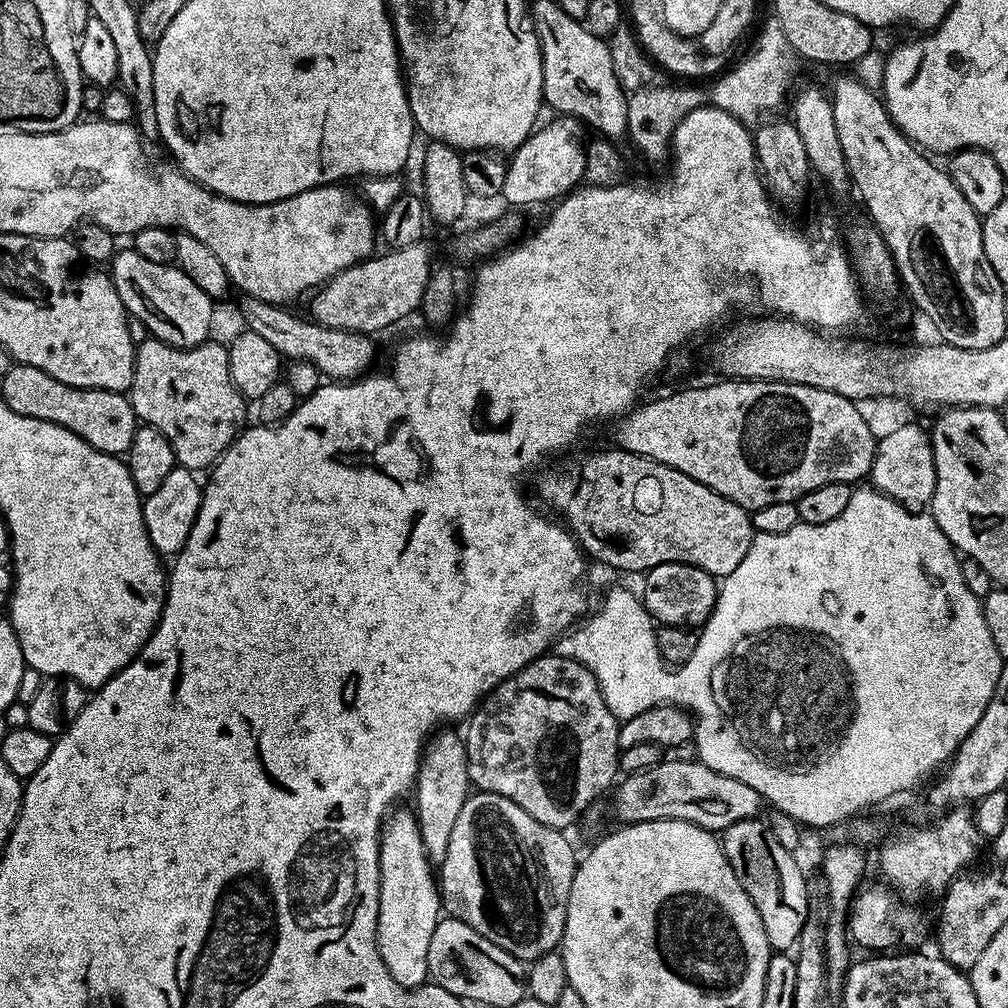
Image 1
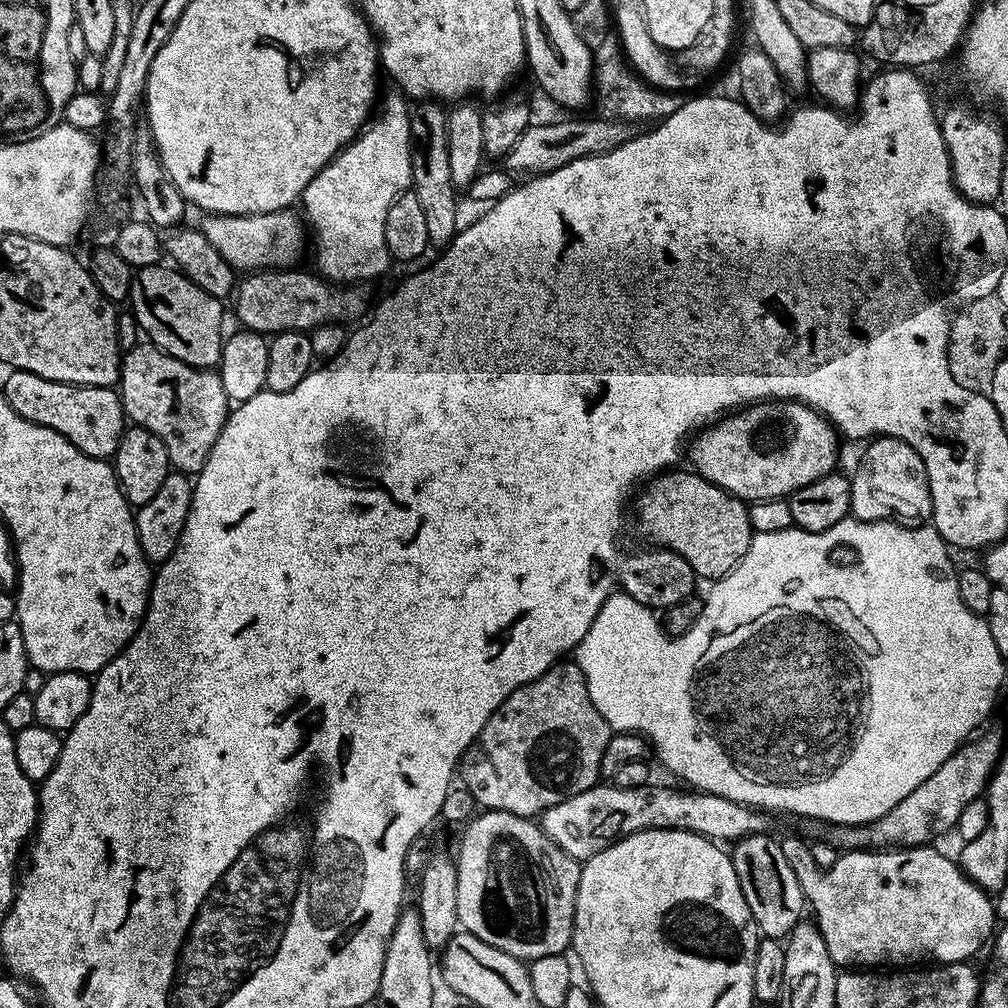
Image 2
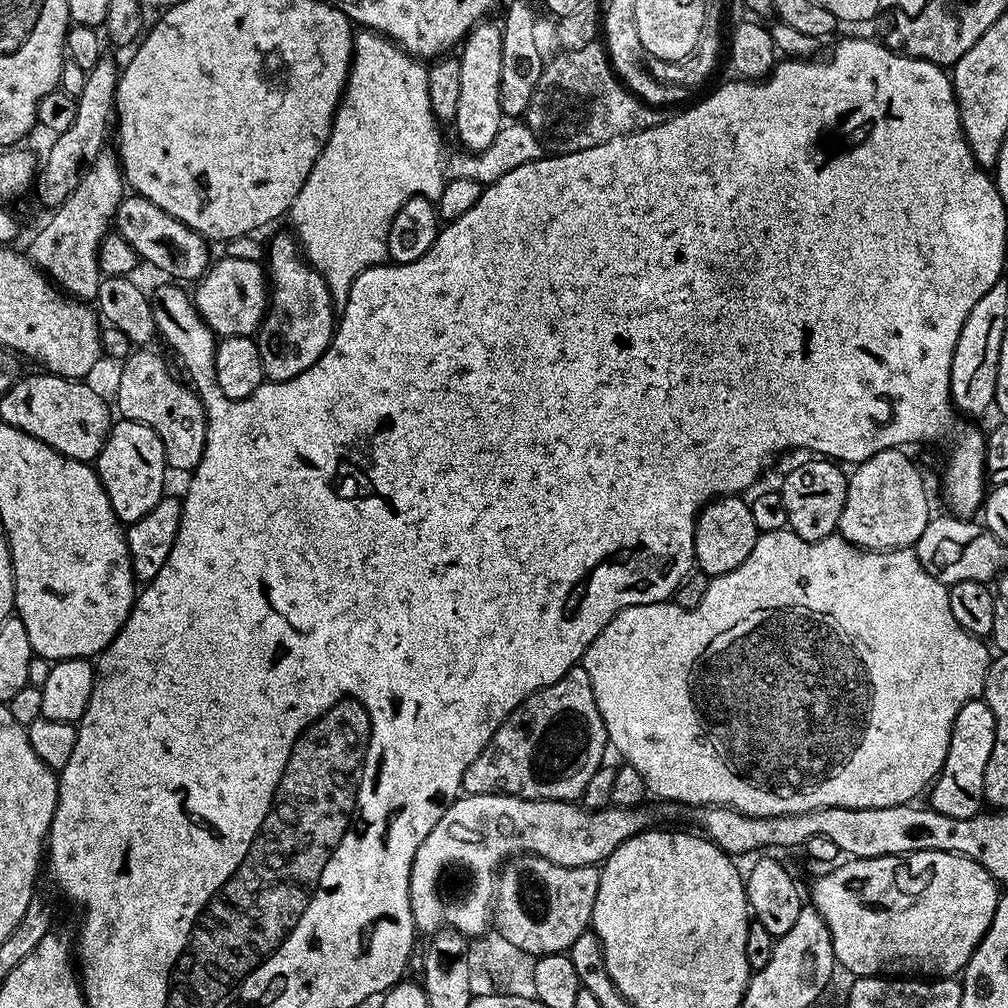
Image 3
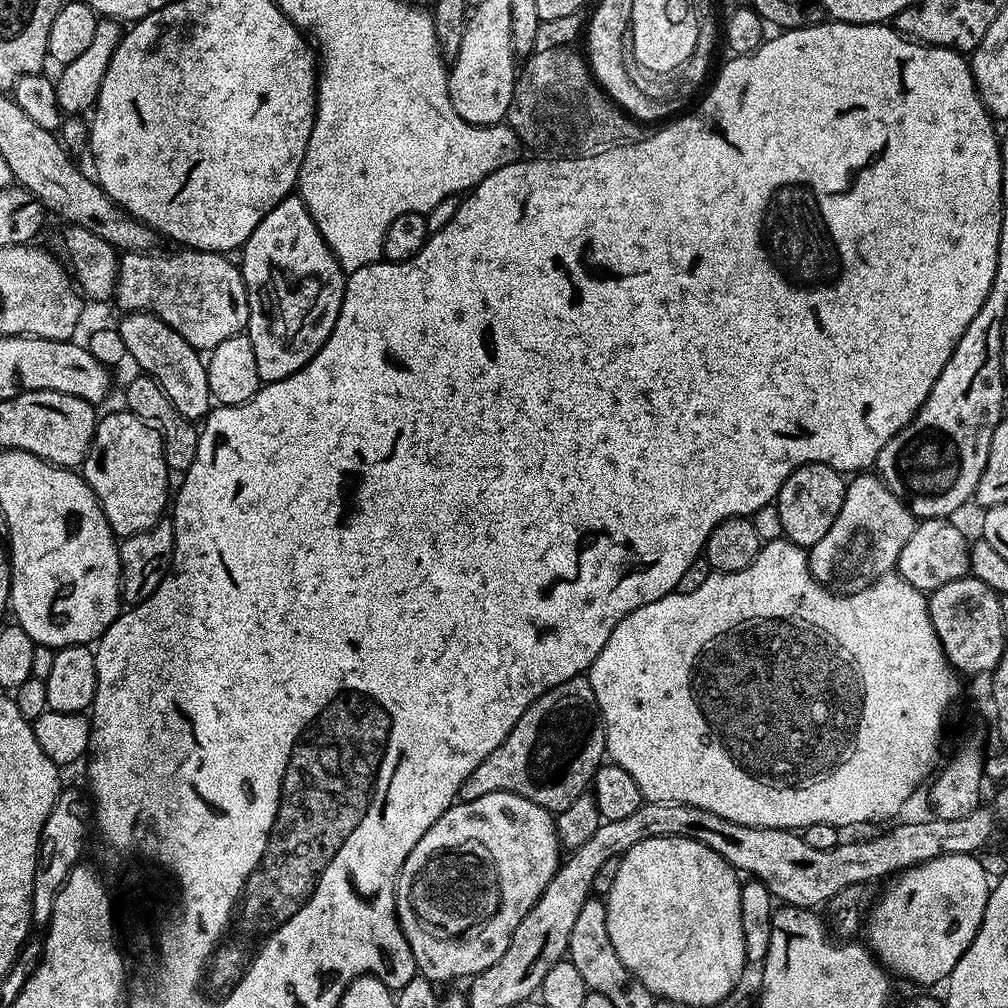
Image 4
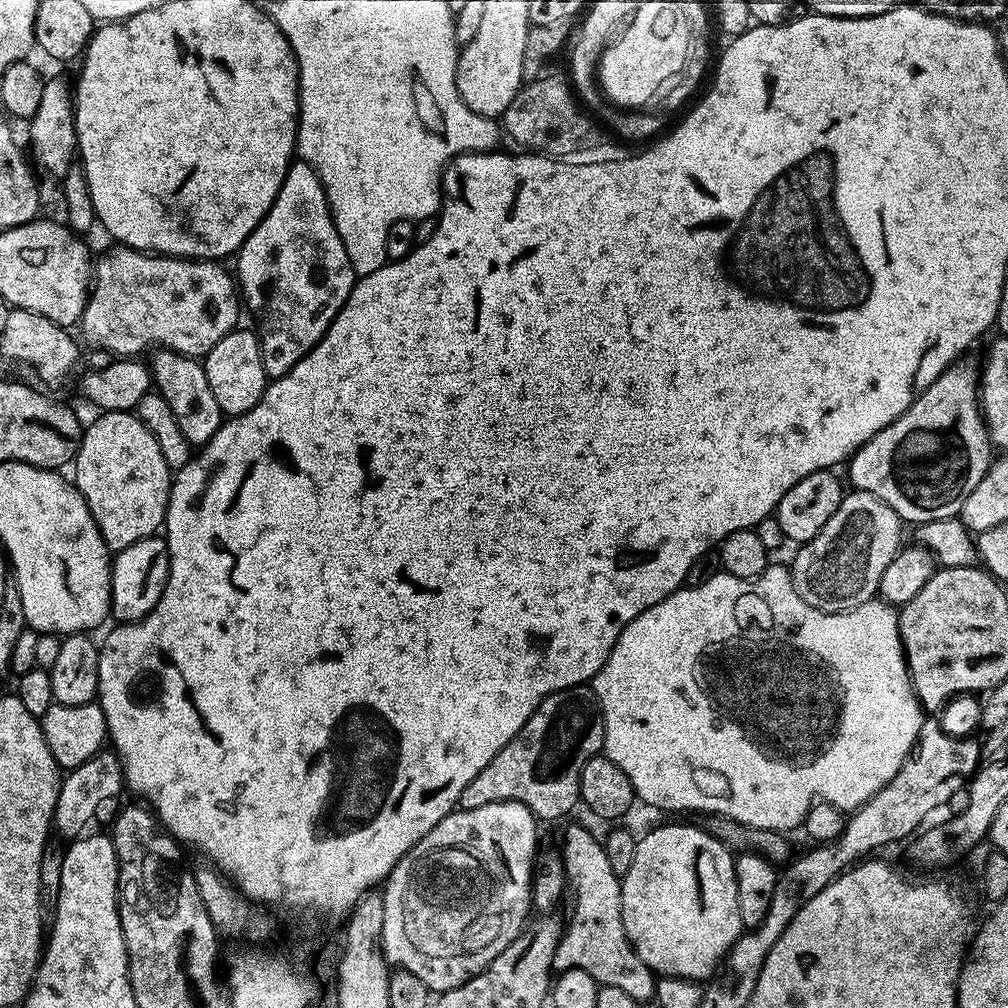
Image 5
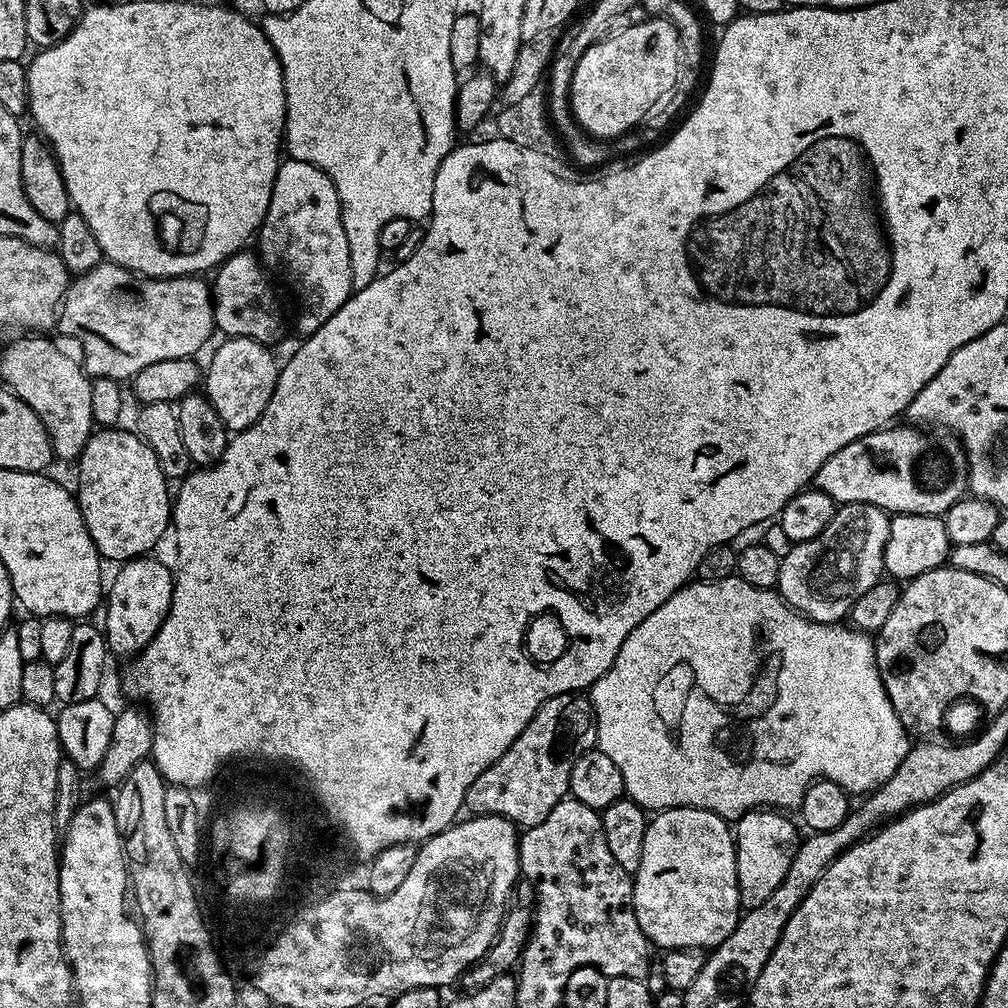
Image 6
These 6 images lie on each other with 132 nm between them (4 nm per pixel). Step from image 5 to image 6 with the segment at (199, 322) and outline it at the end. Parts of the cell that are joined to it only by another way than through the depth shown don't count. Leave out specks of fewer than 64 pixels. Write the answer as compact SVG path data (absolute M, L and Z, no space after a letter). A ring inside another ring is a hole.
M102 262L94 266L94 270L83 272L77 275L68 285L68 293L64 296L64 303L58 309L58 329L64 336L73 336L80 340L80 348L84 351L82 355L82 367L89 377L101 376L102 378L112 378L119 382L131 381L146 366L151 366L154 362L166 362L166 358L192 358L197 354L196 351L207 342L211 336L214 336L214 310L212 309L212 289L209 281L201 278L199 275L191 276L165 276L163 278L144 278L133 274L127 268L118 266L111 262Z

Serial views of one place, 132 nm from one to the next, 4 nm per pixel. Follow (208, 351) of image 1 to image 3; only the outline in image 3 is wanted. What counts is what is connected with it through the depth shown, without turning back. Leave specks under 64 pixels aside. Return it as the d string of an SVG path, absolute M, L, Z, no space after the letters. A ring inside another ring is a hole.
M136 350L131 353L126 360L119 365L120 368L120 377L116 380L116 404L114 400L114 408L117 413L120 411L119 415L126 420L133 420L134 422L142 422L146 426L150 426L150 430L154 430L154 434L158 434L158 438L162 442L164 447L164 463L169 469L177 468L180 472L185 472L185 474L191 474L196 471L198 462L202 462L202 454L204 453L204 447L206 446L206 414L204 413L204 407L200 401L200 397L196 395L195 391L183 379L179 380L174 373L168 369L168 364L159 356L156 352L148 352L152 350Z

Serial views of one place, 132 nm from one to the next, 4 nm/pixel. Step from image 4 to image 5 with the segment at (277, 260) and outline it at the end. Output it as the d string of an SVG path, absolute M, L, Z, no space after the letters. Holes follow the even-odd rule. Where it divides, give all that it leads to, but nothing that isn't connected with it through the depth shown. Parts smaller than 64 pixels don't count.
M293 162L288 167L286 178L270 210L246 238L239 250L238 259L240 261L236 264L237 269L235 268L238 273L238 288L247 311L249 308L256 312L255 327L260 337L262 366L270 378L285 376L328 333L328 327L342 310L352 292L352 285L358 279L356 271L350 266L346 246L342 246L342 238L332 221L332 212L328 208L322 182L308 164Z

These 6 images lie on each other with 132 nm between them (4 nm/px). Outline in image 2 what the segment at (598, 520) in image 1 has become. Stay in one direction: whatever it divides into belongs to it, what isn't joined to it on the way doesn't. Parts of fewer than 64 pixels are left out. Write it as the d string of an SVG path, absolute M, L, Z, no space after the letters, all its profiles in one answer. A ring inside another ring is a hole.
M665 470L653 476L643 485L644 493L642 488L635 497L636 520L640 523L640 532L644 536L649 536L652 539L649 541L653 545L668 548L674 554L681 556L695 570L697 577L704 579L705 576L708 582L715 582L727 572L735 570L750 546L754 533L748 517L748 504L739 500L737 496L731 496L717 484L711 484L695 470L676 471L680 470Z

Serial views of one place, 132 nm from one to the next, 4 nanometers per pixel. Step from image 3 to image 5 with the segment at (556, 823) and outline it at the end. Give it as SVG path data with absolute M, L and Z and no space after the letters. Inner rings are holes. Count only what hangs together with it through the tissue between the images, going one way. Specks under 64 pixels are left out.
M513 800L460 808L442 818L426 838L419 840L396 863L383 885L382 947L389 965L418 974L418 978L436 994L462 986L472 976L486 970L486 966L524 931L529 919L532 866L538 851L536 827L538 821L531 810Z

